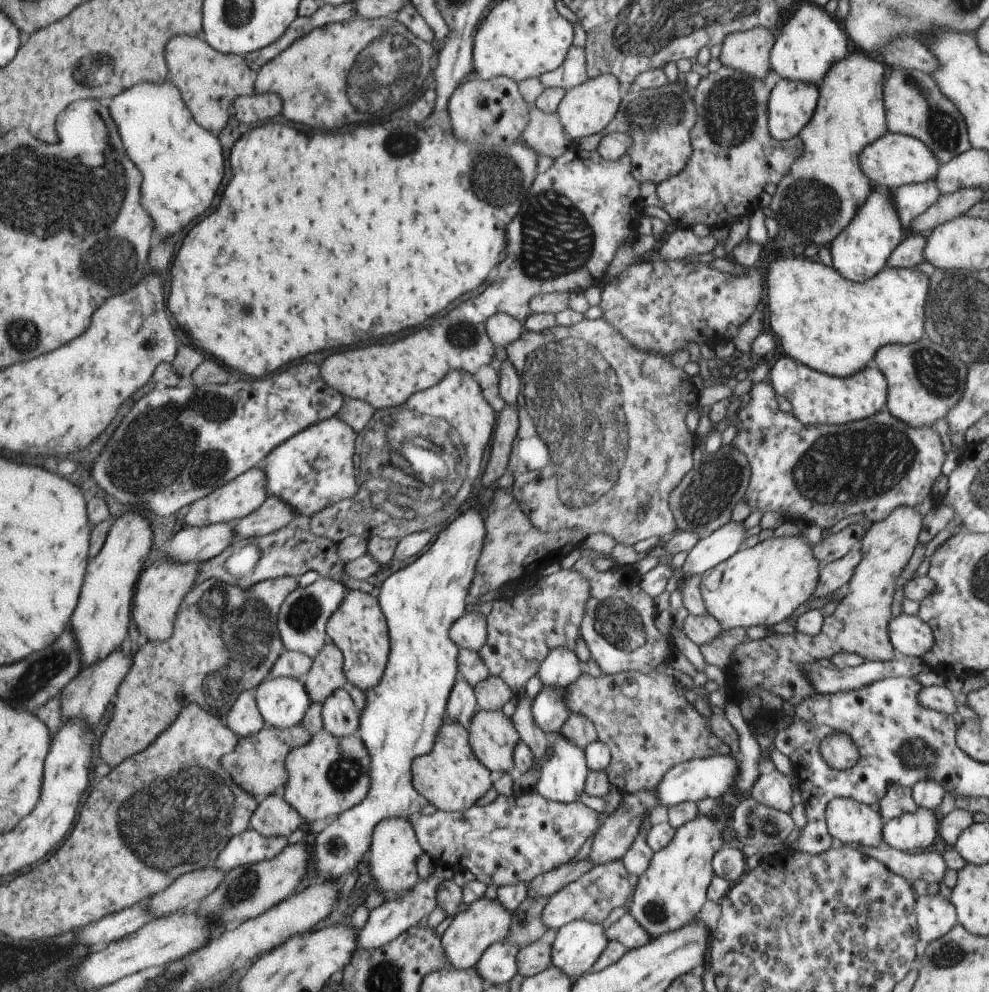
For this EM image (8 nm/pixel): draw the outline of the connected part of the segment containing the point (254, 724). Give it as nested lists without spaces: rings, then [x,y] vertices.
[[[256,690],[246,691],[226,720],[228,726],[241,738],[260,734],[268,726]]]

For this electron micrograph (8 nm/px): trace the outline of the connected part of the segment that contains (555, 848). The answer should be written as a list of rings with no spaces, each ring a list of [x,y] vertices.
[[[535,789],[528,792],[514,792],[510,796],[498,795],[486,806],[477,806],[460,811],[443,811],[431,809],[430,812],[410,818],[419,834],[420,844],[424,852],[428,852],[436,864],[453,866],[456,870],[470,870],[475,878],[488,886],[504,886],[518,882],[530,882],[536,876],[550,872],[566,862],[572,861],[584,842],[598,830],[600,826],[599,811],[591,809],[582,801],[568,804],[544,798]]]

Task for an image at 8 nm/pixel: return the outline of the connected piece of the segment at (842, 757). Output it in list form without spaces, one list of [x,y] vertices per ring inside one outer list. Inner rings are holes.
[[[834,731],[820,744],[820,754],[824,756],[826,764],[836,770],[848,770],[859,762],[858,745],[848,734]]]

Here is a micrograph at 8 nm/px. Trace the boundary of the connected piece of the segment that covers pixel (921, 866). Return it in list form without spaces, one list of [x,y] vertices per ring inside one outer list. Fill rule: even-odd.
[[[880,844],[878,848],[860,848],[868,856],[878,860],[891,869],[898,876],[905,876],[908,880],[924,879],[930,884],[943,882],[947,874],[947,867],[942,854],[938,852],[904,852],[892,848],[888,844]]]

